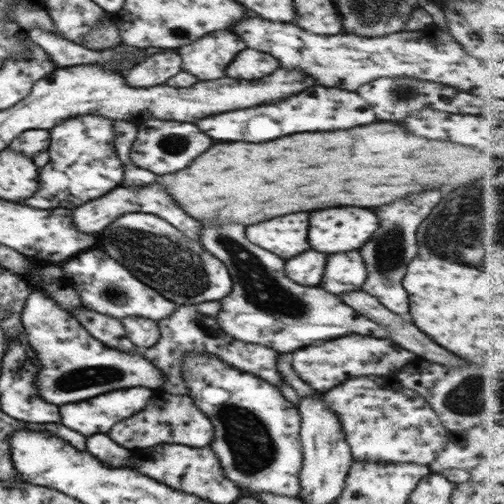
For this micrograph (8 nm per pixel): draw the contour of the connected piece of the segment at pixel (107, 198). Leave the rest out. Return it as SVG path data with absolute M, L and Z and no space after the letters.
M150 184L150 186L144 186L144 188L136 188L136 186L130 186L130 188L116 188L108 194L104 194L102 198L96 198L92 202L86 202L84 206L76 208L74 214L72 214L72 220L74 220L74 226L80 230L80 232L86 232L86 234L92 234L92 232L100 232L102 228L106 228L110 222L114 222L118 216L122 214L128 214L128 212L148 212L148 214L156 214L160 218L164 218L166 222L170 222L174 228L178 228L180 232L184 232L188 238L199 241L198 234L202 230L202 224L196 222L194 218L186 216L178 204L160 188L160 184Z

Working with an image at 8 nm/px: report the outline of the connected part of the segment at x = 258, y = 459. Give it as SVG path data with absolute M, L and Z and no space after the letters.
M188 354L188 358L184 358L182 374L188 386L189 397L212 422L214 436L209 446L218 456L224 474L232 482L238 482L258 493L299 498L301 489L299 476L303 461L301 416L297 407L282 395L279 387L262 378L256 378L256 375L224 364L214 354Z

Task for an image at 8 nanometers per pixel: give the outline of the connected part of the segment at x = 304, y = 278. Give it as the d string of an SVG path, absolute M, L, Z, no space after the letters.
M308 250L296 258L290 258L285 264L285 273L302 286L318 286L326 266L326 254Z

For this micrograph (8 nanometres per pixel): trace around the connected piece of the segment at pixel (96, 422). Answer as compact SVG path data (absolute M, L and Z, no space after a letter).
M126 388L126 390L114 390L114 392L108 392L108 394L100 394L96 398L90 398L86 402L76 402L59 407L59 413L61 414L60 420L63 426L70 428L70 430L76 430L84 436L90 436L90 434L106 434L116 422L124 420L124 418L130 418L134 416L136 412L140 412L148 402L150 402L150 396L152 396L152 390L148 388Z

